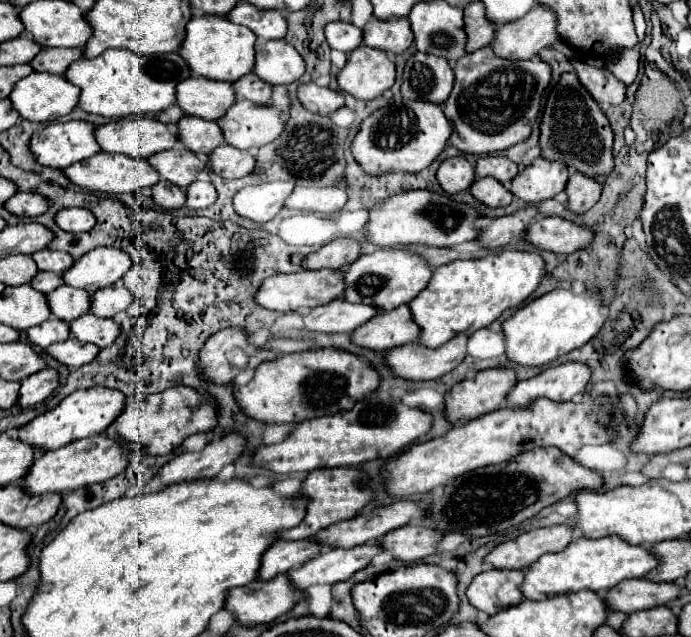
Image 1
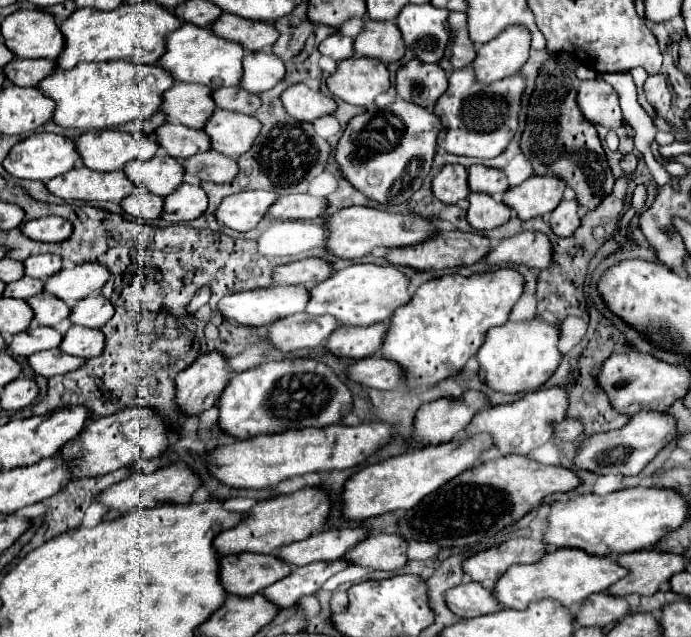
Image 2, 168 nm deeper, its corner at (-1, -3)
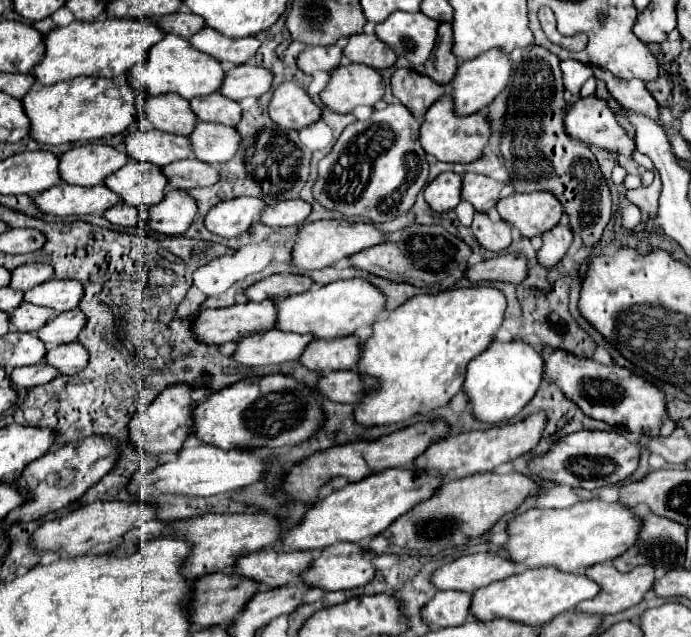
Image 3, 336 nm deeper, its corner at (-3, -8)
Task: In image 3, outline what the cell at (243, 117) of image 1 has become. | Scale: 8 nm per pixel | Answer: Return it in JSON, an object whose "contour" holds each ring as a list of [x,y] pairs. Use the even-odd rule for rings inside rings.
{"contour":[[[198,122],[190,134],[192,148],[198,160],[210,164],[222,164],[232,160],[238,152],[242,136],[236,128],[216,124],[216,122]]]}

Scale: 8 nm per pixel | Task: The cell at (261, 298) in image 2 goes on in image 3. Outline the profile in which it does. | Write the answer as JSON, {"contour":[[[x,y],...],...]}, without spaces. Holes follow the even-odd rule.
{"contour":[[[262,300],[262,302],[244,302],[234,304],[228,308],[216,308],[216,310],[202,310],[194,322],[194,334],[200,342],[206,344],[226,344],[226,342],[238,342],[244,336],[252,336],[256,332],[266,332],[268,328],[276,326],[278,308],[274,300]]]}

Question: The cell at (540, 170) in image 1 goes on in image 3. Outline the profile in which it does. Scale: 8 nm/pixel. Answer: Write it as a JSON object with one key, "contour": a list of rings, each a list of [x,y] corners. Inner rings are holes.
{"contour":[[[518,192],[502,198],[496,210],[502,220],[510,222],[528,238],[554,228],[564,212],[560,200],[552,192]]]}

